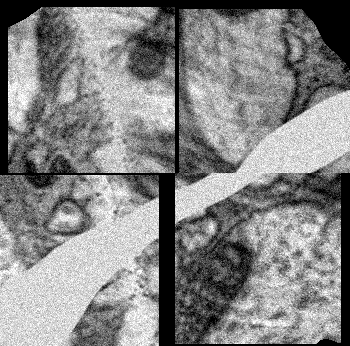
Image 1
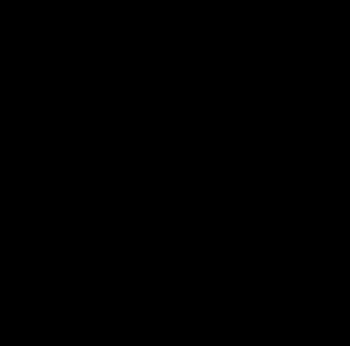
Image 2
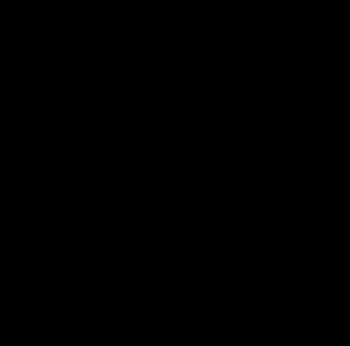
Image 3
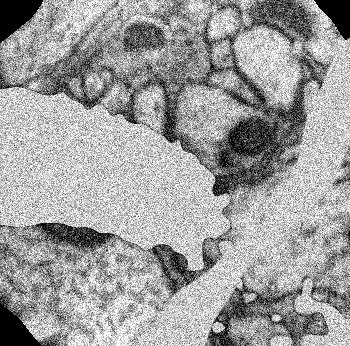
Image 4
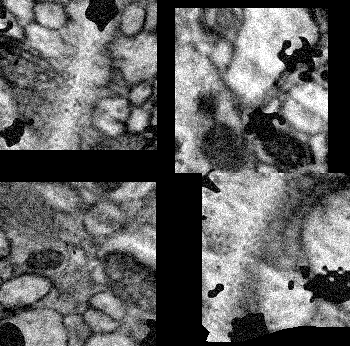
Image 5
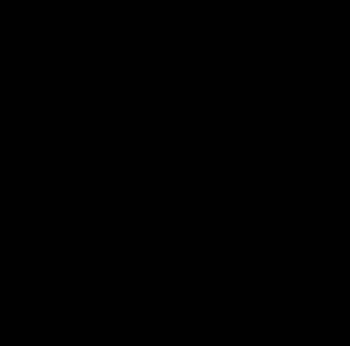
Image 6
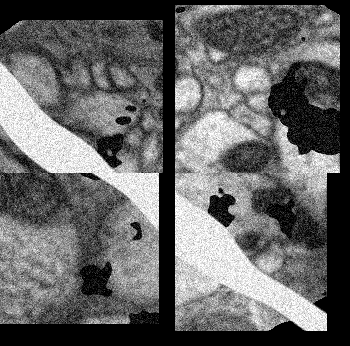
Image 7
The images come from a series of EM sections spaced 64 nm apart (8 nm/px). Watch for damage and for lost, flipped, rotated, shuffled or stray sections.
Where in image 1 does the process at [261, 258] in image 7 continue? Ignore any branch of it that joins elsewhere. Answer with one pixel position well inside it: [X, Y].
[296, 48]

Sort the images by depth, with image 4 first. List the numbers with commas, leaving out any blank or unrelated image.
4, 1, 5, 7

